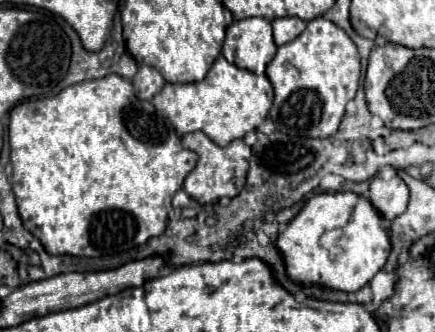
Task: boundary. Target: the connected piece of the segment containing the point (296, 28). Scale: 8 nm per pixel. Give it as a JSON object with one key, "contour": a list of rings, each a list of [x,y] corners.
{"contour":[[[283,17],[283,19],[275,19],[271,23],[273,23],[273,41],[277,45],[293,41],[307,27],[307,21],[303,21],[299,17]]]}

